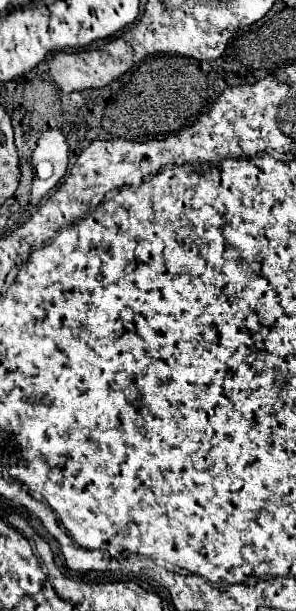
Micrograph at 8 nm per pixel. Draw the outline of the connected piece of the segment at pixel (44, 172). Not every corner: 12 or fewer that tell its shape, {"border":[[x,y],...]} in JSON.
{"border":[[57,129],[39,137],[31,157],[29,205],[37,205],[67,171],[69,145]]}

